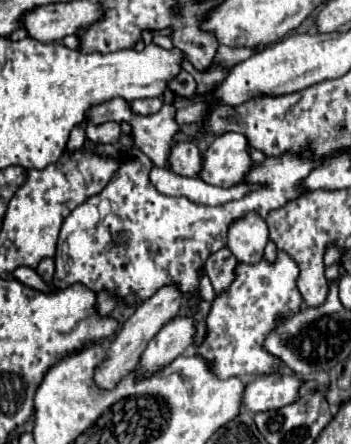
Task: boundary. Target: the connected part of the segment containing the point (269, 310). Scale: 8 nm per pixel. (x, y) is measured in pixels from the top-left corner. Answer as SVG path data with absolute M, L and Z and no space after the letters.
M278 250L276 262L268 262L266 258L256 264L238 262L230 288L222 294L216 294L212 302L205 320L206 338L196 348L196 354L210 362L210 370L214 370L218 378L260 376L270 374L272 368L282 366L280 358L272 356L264 348L264 340L278 326L278 322L294 316L302 308L304 302L302 294L298 292L296 280L298 264L282 250Z

